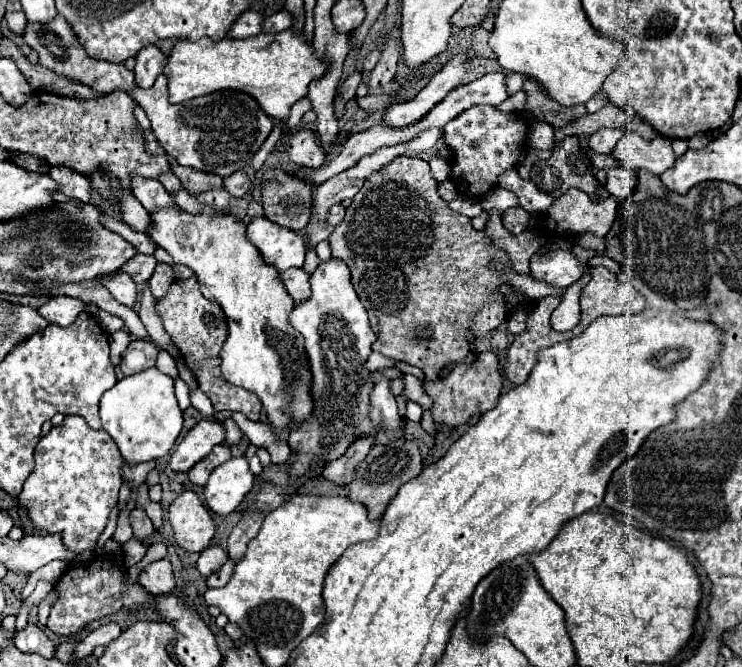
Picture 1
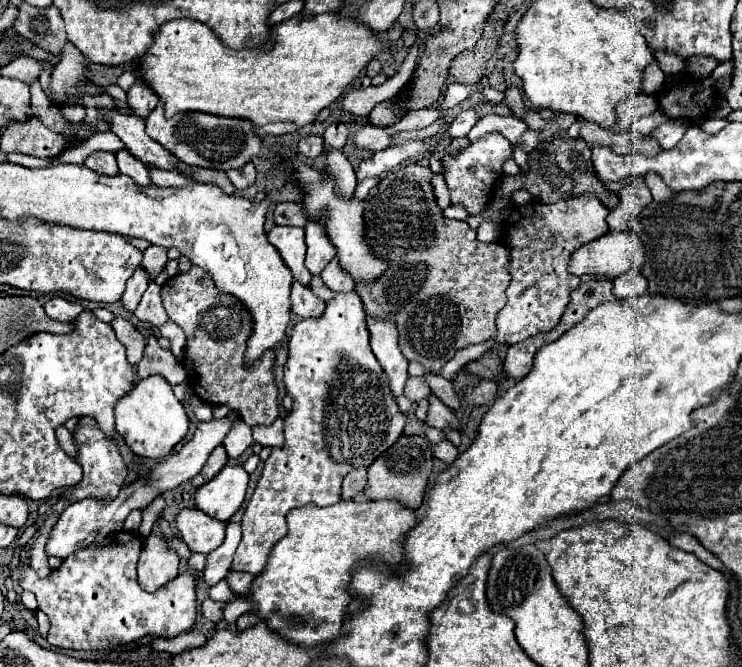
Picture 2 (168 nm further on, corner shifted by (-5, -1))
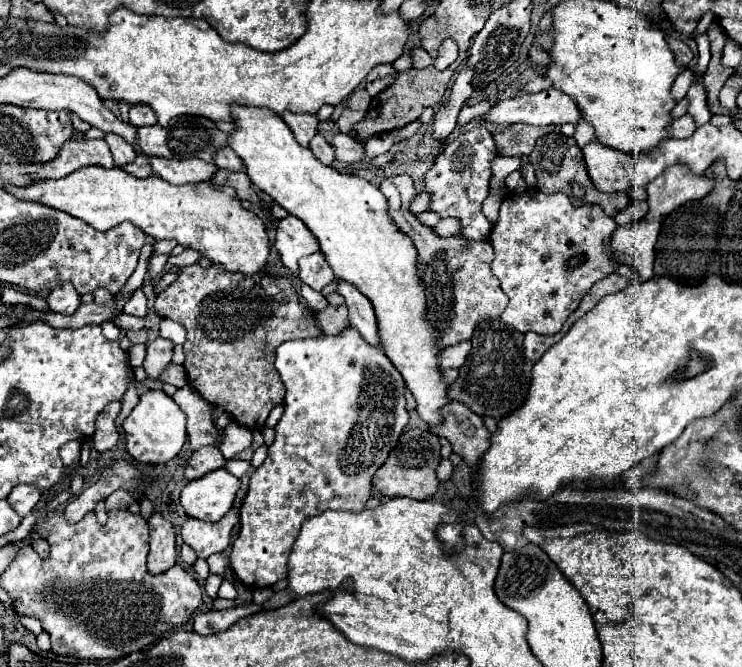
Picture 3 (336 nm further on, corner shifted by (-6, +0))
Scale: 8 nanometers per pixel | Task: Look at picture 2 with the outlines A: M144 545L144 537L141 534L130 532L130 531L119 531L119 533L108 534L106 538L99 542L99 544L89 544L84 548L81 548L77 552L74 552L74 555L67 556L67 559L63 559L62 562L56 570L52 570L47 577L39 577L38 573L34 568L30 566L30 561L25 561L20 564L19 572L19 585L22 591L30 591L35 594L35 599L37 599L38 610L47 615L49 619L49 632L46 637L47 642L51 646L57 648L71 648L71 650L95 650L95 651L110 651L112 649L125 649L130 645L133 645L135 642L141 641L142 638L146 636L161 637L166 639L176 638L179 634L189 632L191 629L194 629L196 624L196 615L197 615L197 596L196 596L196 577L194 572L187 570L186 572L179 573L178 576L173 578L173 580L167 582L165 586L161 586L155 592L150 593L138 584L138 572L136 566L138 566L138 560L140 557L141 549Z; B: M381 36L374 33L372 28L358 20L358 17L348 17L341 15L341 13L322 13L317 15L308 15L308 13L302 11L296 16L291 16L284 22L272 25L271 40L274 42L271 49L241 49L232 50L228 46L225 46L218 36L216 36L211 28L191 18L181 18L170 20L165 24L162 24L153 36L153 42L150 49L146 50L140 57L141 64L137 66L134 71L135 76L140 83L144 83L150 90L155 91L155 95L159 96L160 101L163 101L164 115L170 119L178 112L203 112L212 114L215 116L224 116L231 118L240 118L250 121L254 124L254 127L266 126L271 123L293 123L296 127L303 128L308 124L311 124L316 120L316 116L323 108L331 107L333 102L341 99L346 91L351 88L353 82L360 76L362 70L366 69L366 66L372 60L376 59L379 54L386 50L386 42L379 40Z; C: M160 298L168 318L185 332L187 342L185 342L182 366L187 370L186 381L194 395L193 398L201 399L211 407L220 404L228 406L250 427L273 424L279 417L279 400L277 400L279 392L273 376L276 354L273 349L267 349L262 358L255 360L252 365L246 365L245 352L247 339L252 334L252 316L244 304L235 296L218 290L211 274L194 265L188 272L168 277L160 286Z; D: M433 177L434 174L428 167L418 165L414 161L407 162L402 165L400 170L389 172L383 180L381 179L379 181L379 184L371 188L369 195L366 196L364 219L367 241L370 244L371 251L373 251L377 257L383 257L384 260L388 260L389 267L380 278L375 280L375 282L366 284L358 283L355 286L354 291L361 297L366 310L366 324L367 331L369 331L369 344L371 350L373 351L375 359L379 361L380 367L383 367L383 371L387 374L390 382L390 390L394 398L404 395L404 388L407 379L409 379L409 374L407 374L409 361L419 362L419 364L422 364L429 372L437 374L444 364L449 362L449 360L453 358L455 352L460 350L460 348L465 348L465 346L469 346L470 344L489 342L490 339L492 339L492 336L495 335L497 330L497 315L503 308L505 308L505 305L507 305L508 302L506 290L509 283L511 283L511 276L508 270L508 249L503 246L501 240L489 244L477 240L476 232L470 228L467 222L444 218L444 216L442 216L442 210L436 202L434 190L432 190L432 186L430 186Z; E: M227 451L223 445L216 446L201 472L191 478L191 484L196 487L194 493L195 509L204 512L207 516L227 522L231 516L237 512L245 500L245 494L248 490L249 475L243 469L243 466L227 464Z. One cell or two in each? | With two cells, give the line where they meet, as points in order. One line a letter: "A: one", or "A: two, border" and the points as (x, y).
A: one
B: one
C: one
D: two, border (366, 313), (373, 317), (388, 318), (395, 324), (400, 352), (408, 361)
E: two, border (227, 464), (213, 477), (196, 487)

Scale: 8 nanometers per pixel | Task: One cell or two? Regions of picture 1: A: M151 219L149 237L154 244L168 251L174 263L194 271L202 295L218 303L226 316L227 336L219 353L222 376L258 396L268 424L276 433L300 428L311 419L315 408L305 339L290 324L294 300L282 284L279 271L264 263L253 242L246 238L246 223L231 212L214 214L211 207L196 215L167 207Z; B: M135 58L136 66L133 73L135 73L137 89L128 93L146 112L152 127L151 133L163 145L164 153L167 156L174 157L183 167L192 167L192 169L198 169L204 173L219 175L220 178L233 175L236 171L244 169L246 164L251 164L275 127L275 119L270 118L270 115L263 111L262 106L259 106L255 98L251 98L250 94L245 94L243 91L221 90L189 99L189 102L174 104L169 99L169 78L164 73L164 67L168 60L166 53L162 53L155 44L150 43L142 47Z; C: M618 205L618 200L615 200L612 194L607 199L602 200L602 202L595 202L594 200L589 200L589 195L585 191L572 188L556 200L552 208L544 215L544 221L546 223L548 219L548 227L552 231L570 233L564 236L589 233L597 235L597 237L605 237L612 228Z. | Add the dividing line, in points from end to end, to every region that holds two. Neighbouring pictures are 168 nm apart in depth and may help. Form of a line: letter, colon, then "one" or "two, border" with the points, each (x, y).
A: one
B: two, border (163, 71), (148, 88), (137, 88)
C: one

